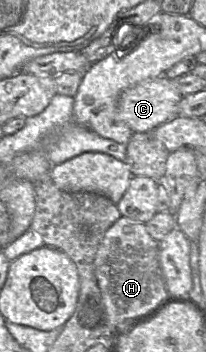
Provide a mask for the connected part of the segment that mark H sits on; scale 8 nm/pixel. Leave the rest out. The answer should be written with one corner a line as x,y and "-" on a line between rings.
123,216
105,232
93,270
105,306
108,332
123,320
147,312
168,295
159,264
159,242
148,234
144,223

